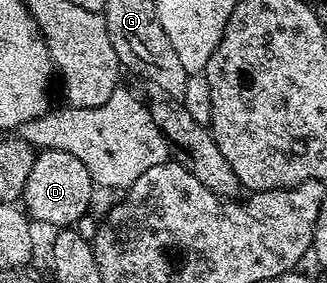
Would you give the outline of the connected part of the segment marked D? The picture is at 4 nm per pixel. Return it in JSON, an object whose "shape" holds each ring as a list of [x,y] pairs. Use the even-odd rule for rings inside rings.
{"shape":[[[42,150],[34,157],[20,200],[31,221],[51,224],[54,230],[66,230],[89,213],[86,211],[94,200],[94,188],[94,175],[80,158],[72,158],[72,154],[58,150]]]}

